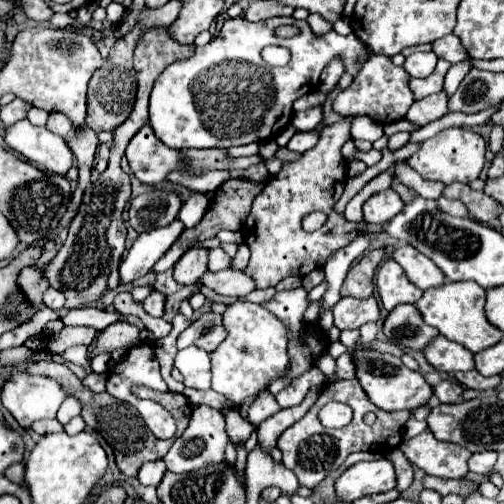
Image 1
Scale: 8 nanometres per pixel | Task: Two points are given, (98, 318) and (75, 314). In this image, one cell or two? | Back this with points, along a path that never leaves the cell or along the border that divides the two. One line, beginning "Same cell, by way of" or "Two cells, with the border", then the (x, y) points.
Same cell, by way of (87, 317)

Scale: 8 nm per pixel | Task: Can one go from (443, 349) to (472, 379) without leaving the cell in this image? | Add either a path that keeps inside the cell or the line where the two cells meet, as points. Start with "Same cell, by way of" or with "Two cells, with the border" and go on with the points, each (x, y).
Two cells, with the border (452, 376), (453, 374), (459, 372), (466, 372), (475, 368)

